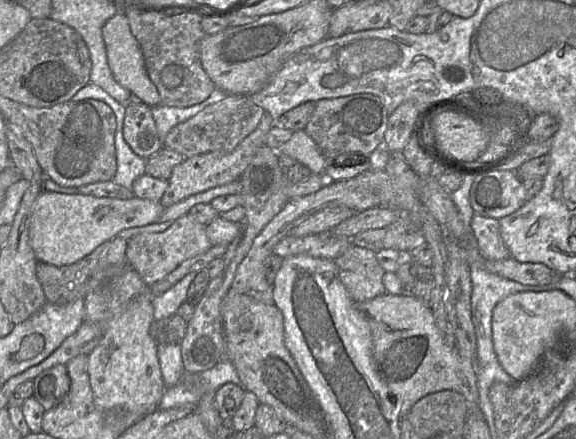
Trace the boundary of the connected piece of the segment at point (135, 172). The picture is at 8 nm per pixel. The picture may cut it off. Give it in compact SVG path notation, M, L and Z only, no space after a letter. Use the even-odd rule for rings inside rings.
M120 103L120 111L116 111L115 150L117 171L112 181L132 191L134 181L144 175L146 159L135 154L123 136L125 105Z

